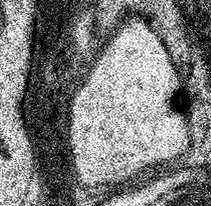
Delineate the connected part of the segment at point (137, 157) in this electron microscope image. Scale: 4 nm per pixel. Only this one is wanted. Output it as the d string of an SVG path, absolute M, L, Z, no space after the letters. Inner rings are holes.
M143 18L125 19L97 53L96 59L89 66L88 72L85 73L83 79L77 85L68 105L66 113L66 141L71 156L73 174L76 175L78 182L91 190L108 188L111 184L118 184L114 186L124 186L129 182L135 181L135 176L142 175L147 168L156 168L159 164L170 163L171 160L179 161L188 148L188 120L184 117L183 111L178 107L178 93L180 91L180 76L176 72L175 62L170 58L162 38L158 38L158 34L148 25L147 20Z

